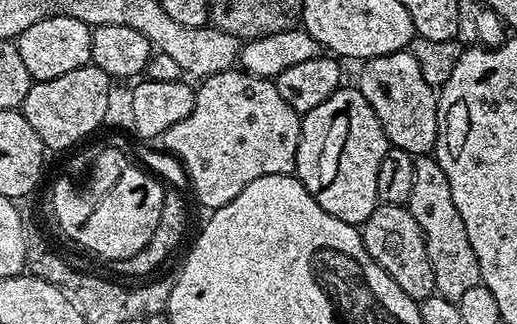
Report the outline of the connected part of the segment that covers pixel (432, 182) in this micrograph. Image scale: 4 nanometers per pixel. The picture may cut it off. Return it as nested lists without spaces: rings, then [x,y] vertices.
[[[434,155],[415,157],[413,191],[409,193],[405,207],[411,211],[413,218],[417,218],[417,226],[421,226],[425,250],[433,266],[436,293],[441,298],[459,301],[472,286],[481,283],[479,263],[477,254],[473,254],[469,234],[465,231],[465,222],[461,222],[461,214],[457,210],[457,205],[453,203],[453,190],[449,190],[449,178],[445,178],[445,170],[441,170]]]

